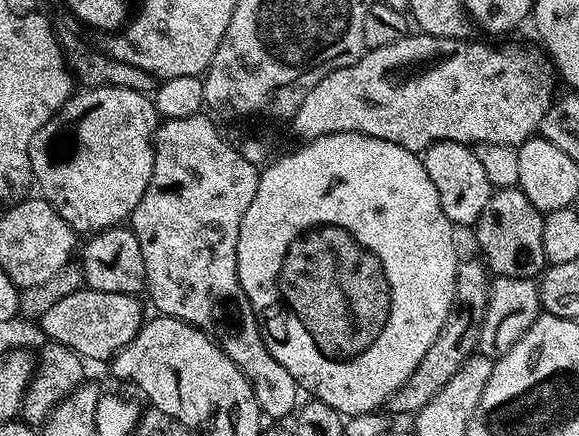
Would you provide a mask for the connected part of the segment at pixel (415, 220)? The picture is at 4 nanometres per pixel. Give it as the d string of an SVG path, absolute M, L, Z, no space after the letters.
M334 132L298 146L300 148L296 152L280 160L272 159L260 171L257 194L253 194L253 202L249 202L245 218L241 218L237 238L239 281L253 306L255 317L259 319L259 329L269 354L273 354L273 358L293 374L308 397L325 402L325 406L333 406L333 410L344 417L379 412L388 398L407 381L409 374L417 370L417 362L421 362L421 358L425 358L425 350L433 346L433 338L437 338L455 304L455 275L459 273L461 263L453 246L457 232L445 210L441 210L441 198L437 198L437 189L433 187L422 159L405 146L373 138L364 132Z

